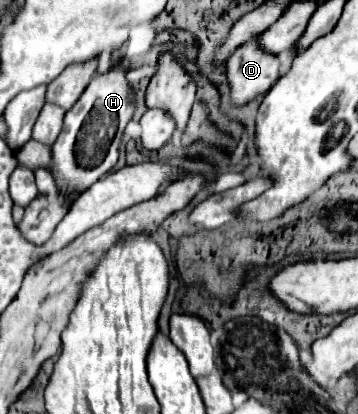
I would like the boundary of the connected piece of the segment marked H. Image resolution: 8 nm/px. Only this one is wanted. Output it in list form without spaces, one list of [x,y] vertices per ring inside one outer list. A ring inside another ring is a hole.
[[[118,62],[106,74],[94,76],[80,100],[66,112],[64,128],[58,140],[52,144],[52,172],[56,182],[66,192],[84,192],[100,176],[108,174],[118,162],[118,146],[126,124],[130,122],[136,110],[134,90],[126,80],[126,66]],[[104,134],[98,142],[96,136]],[[92,148],[98,148],[98,154],[92,154]],[[82,156],[88,156],[88,164],[82,162]]]

